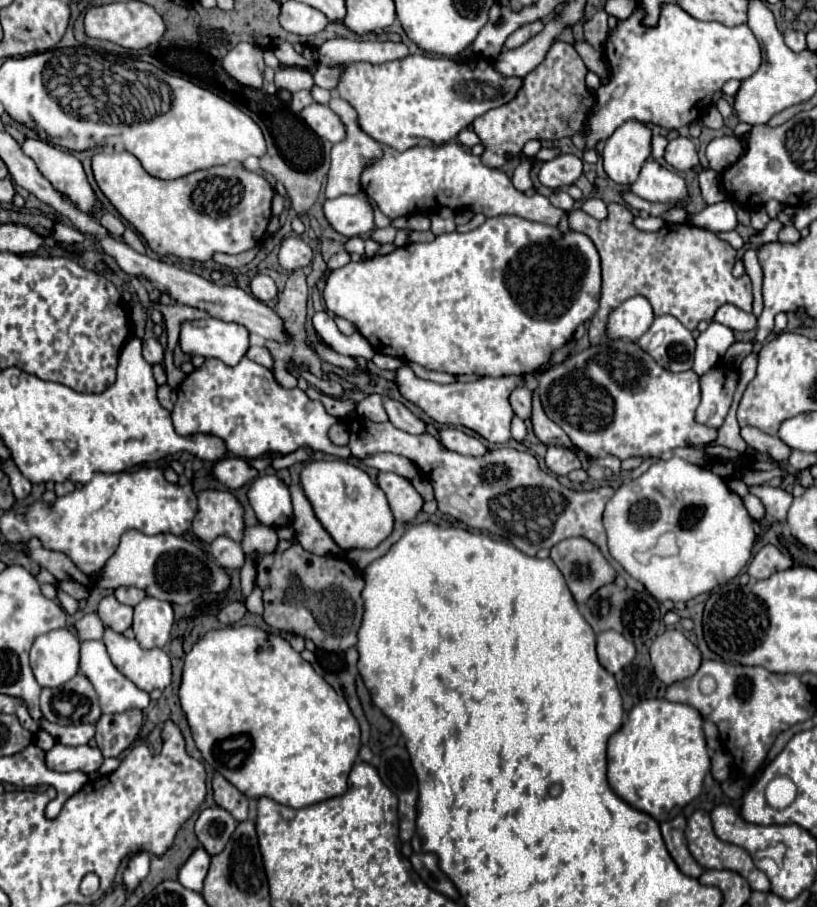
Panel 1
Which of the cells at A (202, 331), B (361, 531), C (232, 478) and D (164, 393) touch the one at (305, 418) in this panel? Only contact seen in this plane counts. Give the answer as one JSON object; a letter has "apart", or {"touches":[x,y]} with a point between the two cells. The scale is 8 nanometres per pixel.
{"A":{"touches":[225,363]},"B":{"touches":[339,458]},"C":{"touches":[239,456]},"D":{"touches":[175,401]}}

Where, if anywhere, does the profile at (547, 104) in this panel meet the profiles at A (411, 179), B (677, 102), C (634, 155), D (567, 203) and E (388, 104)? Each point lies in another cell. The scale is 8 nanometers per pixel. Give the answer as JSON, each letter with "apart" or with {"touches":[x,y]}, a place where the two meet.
{"A":{"touches":[487,165]},"B":{"touches":[590,115]},"C":"apart","D":"apart","E":{"touches":[499,105]}}

